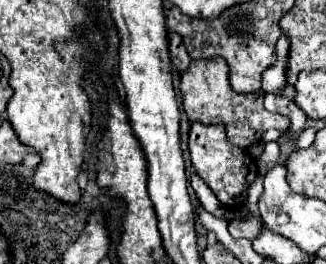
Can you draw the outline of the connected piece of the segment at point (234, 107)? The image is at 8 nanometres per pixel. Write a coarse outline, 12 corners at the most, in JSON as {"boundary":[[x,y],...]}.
{"boundary":[[222,57],[196,59],[180,79],[190,121],[222,123],[248,149],[290,119],[264,93],[236,93]]}

